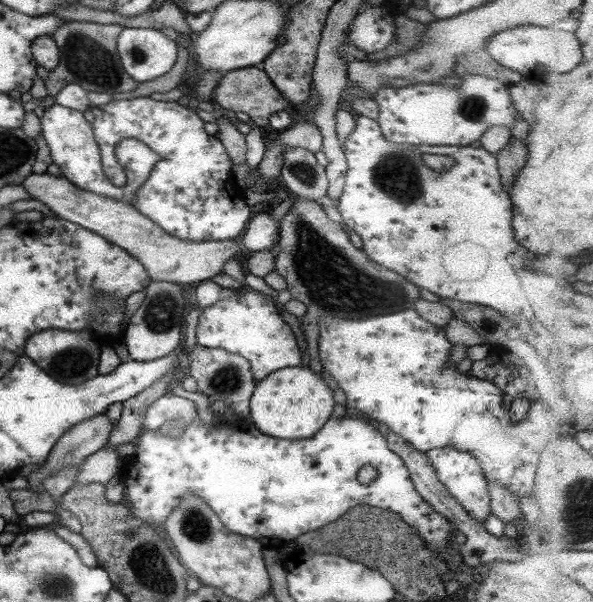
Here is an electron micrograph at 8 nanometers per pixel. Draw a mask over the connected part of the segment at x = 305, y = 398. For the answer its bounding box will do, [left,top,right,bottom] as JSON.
[249,368,333,440]

